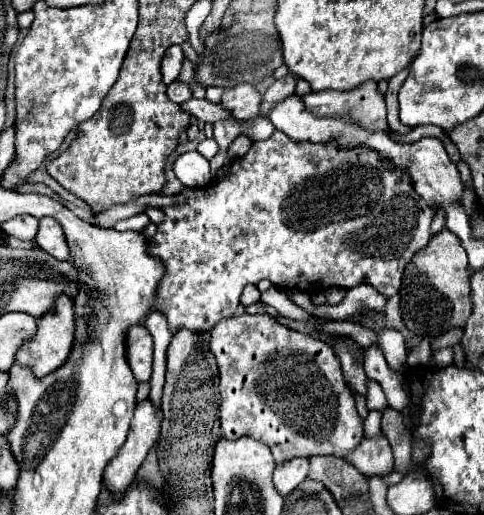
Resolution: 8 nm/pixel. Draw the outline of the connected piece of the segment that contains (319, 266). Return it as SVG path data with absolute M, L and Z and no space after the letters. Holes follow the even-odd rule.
M276 131L270 139L266 141L254 141L250 151L240 157L234 159L230 165L230 173L222 183L210 183L204 189L190 189L184 187L182 189L188 197L186 205L182 207L166 207L166 221L160 223L158 233L152 237L150 243L150 253L154 257L160 257L166 273L160 281L160 289L158 289L158 299L154 309L160 309L166 313L170 331L176 331L178 327L186 327L192 331L210 331L216 323L220 323L222 319L228 319L234 315L236 307L240 305L240 295L242 289L248 283L258 283L262 279L272 281L276 287L288 289L288 291L306 291L306 293L318 293L320 289L328 289L328 287L346 287L352 289L360 283L368 283L372 287L376 287L382 295L392 297L400 291L400 283L402 283L402 273L406 269L406 265L412 261L412 257L424 249L430 241L430 223L432 223L432 209L428 209L428 205L424 205L422 197L412 189L412 181L408 177L408 173L404 169L398 169L390 159L382 157L380 153L376 153L374 149L368 149L366 145L358 145L358 147L348 147L342 149L336 141L328 141L328 143L312 143L312 141L294 141L288 135ZM372 241L378 241L378 247L390 247L390 257L384 257L384 251L374 251L372 253Z

